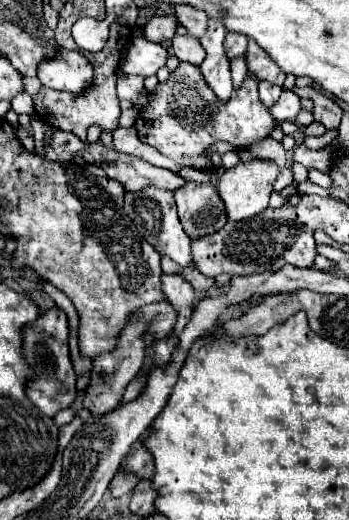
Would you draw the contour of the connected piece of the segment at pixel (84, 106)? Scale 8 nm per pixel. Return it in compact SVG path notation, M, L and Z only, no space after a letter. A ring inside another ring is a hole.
M113 23L109 39L107 39L107 43L105 43L105 47L101 51L97 51L97 53L83 51L83 55L89 59L89 63L95 69L95 87L91 87L81 97L75 97L75 95L71 95L67 91L41 89L33 99L35 101L35 111L39 113L39 117L45 119L49 125L61 129L61 131L69 131L69 133L77 135L81 141L87 139L87 131L89 131L91 125L97 125L103 131L113 133L119 127L119 115L121 115L119 99L115 95L115 83L117 83L115 71L119 67L119 59L123 55L123 47L127 45L127 41L129 41L129 27Z

